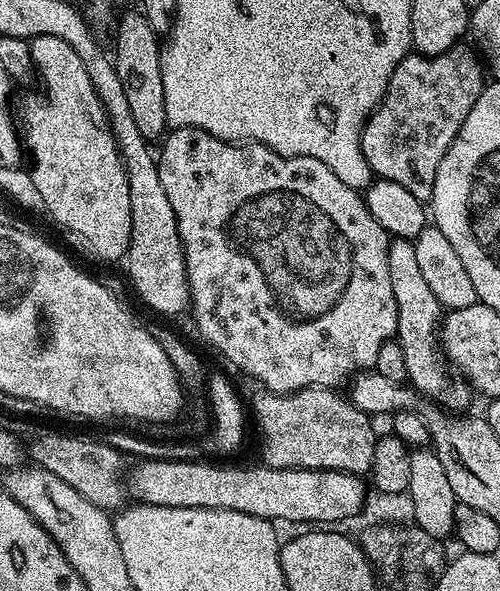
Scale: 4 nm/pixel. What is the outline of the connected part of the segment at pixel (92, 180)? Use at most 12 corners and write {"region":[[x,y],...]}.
{"region":[[30,40],[18,112],[43,211],[92,260],[125,255],[130,182],[82,61]]}

